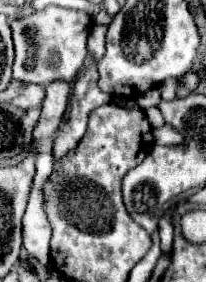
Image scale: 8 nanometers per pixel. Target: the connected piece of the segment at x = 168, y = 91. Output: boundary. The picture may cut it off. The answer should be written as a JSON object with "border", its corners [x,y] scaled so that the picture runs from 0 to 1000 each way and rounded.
{"border":[[[845,277],[796,284],[796,291],[767,305],[767,319],[777,319],[786,355],[845,355],[845,348],[854,348],[854,319],[864,319],[864,284],[845,284]]]}

